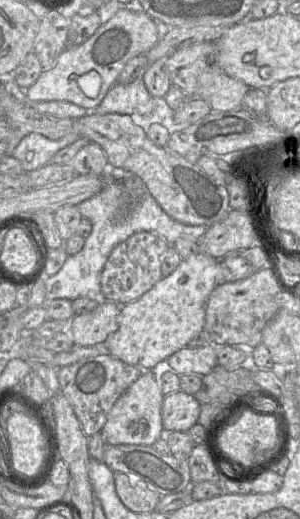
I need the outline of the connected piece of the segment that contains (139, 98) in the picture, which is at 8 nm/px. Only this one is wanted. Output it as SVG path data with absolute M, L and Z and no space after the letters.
M142 79L130 84L116 82L102 102L94 110L88 110L88 114L149 115L154 107L154 99Z

